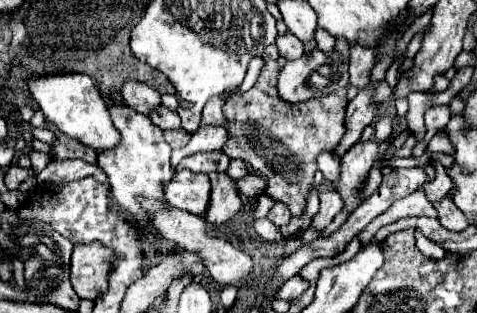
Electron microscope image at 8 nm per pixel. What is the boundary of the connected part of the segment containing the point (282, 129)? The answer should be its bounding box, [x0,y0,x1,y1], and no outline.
[223,61,347,217]

